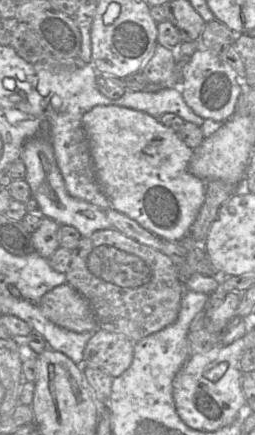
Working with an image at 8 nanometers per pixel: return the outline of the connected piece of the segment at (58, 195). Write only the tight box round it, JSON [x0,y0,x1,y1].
[20,129,112,237]

